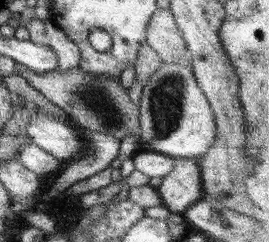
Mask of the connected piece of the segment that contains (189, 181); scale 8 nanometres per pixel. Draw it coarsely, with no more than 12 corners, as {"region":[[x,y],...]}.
{"region":[[175,158],[162,178],[162,205],[180,215],[204,191],[199,158]]}

